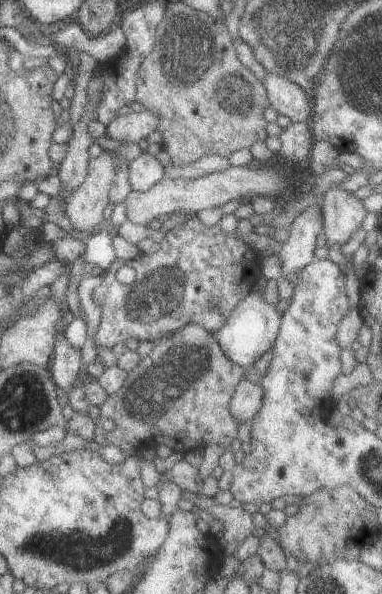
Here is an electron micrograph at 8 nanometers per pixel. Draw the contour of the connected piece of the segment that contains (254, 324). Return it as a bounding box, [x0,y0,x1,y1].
[214,286,281,368]

